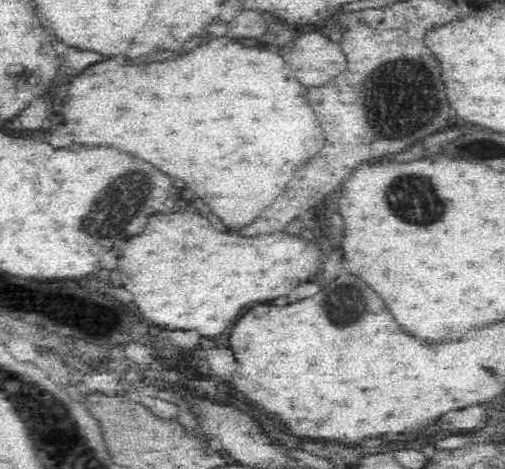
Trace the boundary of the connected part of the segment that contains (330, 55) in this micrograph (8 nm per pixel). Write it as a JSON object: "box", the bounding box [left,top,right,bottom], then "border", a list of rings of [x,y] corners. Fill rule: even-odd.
{"box":[290,32,346,86],"border":[[[322,32],[302,34],[290,50],[290,66],[304,86],[316,86],[338,76],[346,68],[340,42],[332,42]]]}

